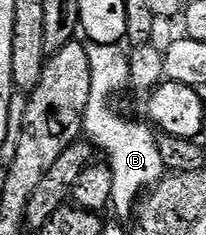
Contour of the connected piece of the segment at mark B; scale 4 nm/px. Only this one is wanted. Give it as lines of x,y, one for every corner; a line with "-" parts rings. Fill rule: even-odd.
105,45
103,49
98,49
98,59
90,59
90,99
84,113
83,134
108,157
106,159
113,175
111,208
118,213
131,214
138,198
159,182
166,175
166,170
157,136
151,126
144,121
140,123
128,119
110,107
112,95
124,89
122,79
129,79
128,61
122,61
123,58
114,51
114,45

